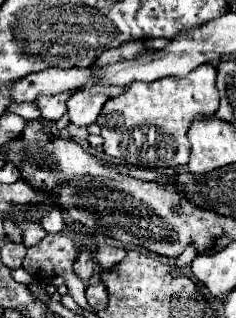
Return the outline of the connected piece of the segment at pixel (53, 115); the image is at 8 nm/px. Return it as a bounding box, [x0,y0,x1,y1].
[36,92,72,122]

